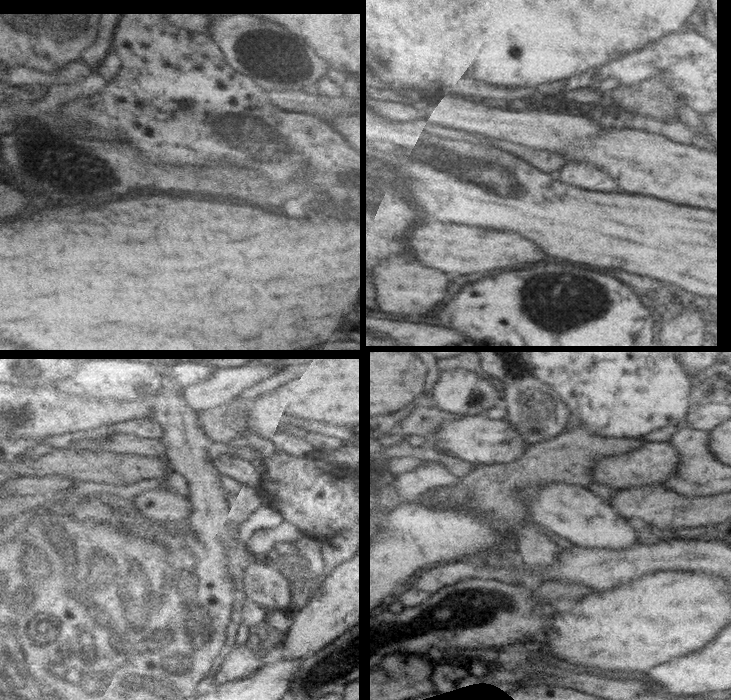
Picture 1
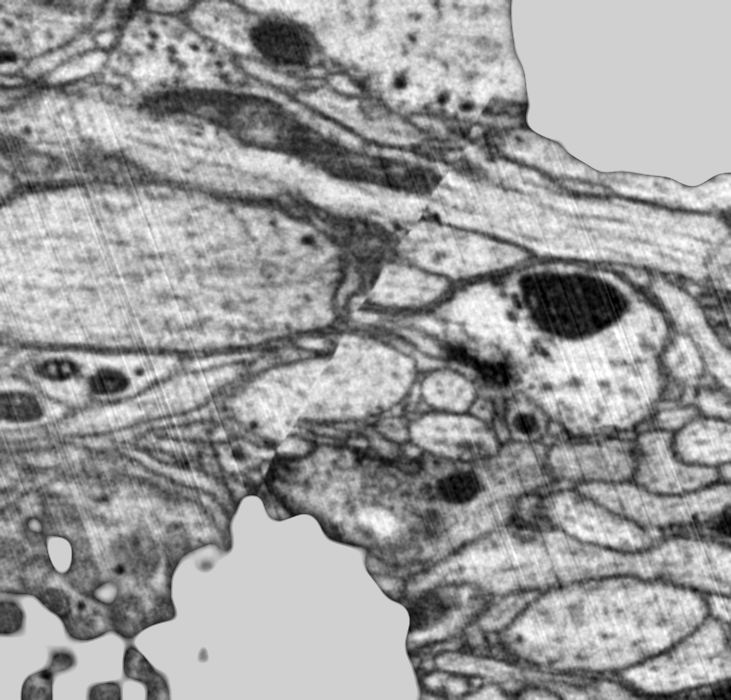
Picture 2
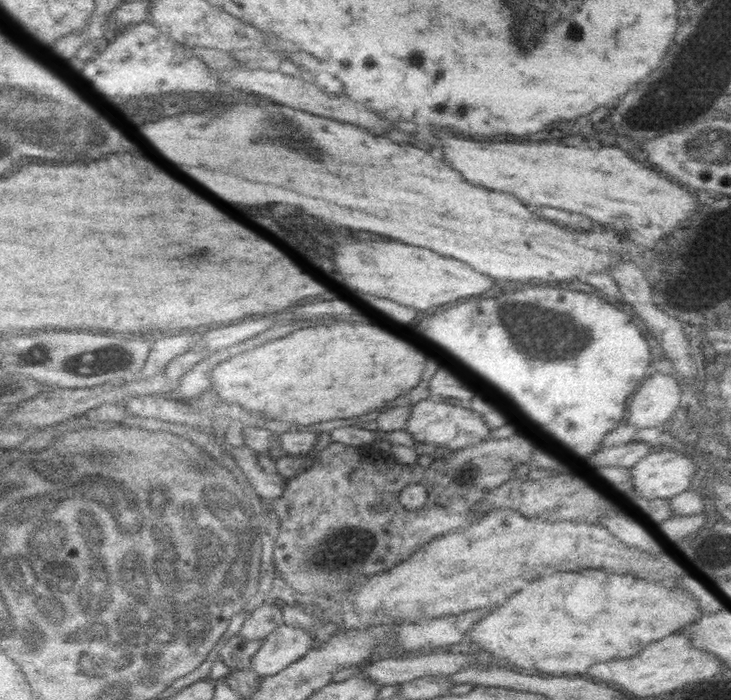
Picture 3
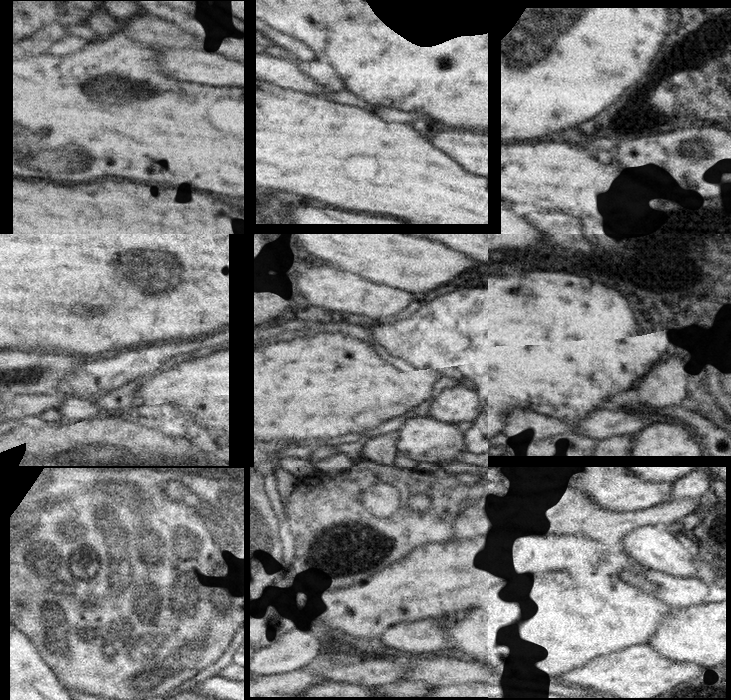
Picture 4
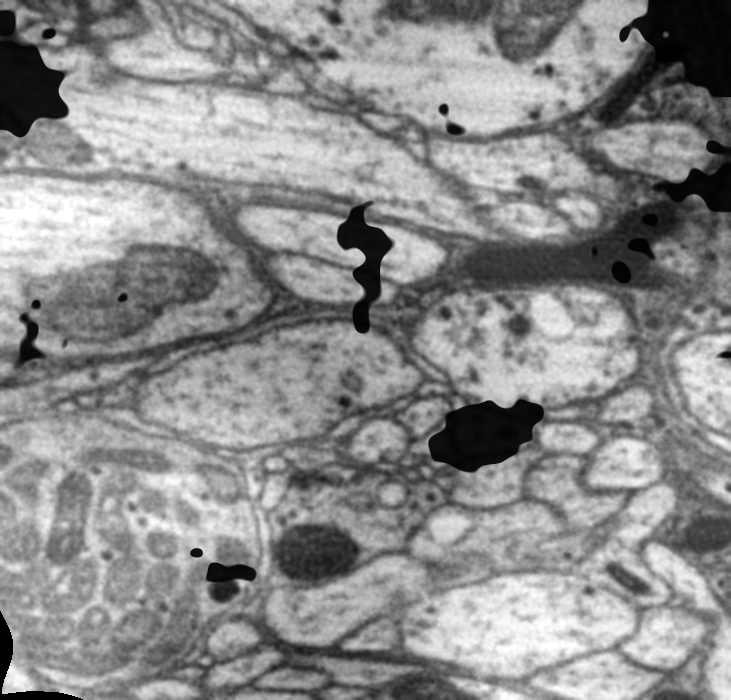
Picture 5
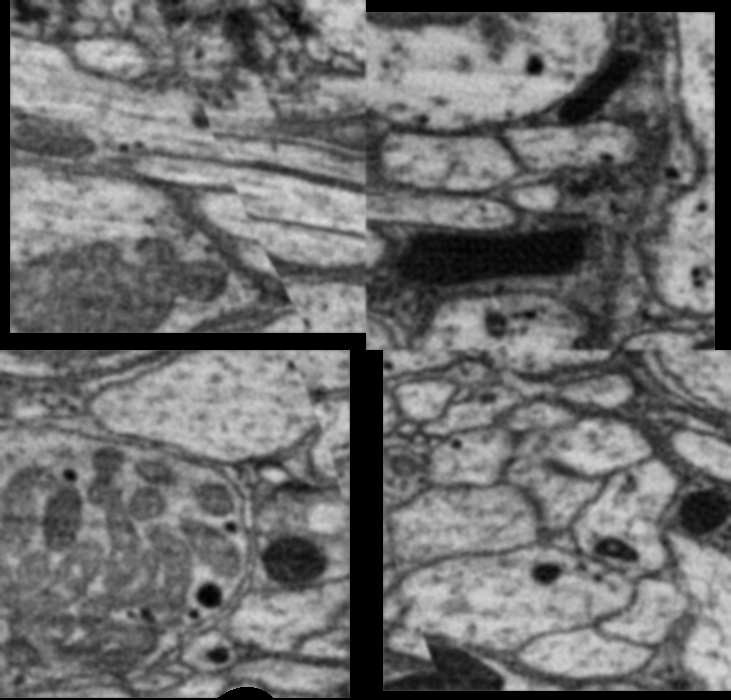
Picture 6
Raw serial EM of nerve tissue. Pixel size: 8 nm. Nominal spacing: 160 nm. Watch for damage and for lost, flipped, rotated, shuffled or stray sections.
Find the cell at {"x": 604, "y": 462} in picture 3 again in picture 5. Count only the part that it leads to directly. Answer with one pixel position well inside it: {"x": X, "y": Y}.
{"x": 558, "y": 438}

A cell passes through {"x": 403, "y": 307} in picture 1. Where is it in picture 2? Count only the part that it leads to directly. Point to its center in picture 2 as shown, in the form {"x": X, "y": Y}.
{"x": 409, "y": 288}

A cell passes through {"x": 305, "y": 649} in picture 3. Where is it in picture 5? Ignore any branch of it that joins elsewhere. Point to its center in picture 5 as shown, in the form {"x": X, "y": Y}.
{"x": 243, "y": 672}

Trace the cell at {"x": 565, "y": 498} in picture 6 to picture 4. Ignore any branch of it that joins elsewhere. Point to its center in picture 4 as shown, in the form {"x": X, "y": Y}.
{"x": 606, "y": 479}

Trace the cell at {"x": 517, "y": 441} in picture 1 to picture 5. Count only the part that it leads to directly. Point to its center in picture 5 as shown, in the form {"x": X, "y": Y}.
{"x": 382, "y": 440}

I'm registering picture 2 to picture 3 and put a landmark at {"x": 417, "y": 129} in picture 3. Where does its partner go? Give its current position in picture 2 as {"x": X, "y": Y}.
{"x": 418, "y": 133}

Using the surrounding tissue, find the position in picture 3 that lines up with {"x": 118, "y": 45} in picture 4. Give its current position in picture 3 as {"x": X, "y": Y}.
{"x": 104, "y": 63}

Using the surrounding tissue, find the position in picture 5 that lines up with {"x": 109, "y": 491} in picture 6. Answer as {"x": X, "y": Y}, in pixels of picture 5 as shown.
{"x": 119, "y": 480}

